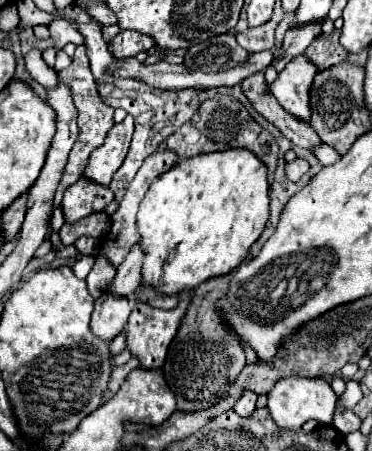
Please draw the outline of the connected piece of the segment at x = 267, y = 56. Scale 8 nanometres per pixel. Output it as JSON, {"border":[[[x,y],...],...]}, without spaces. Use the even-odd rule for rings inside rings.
{"border":[[[267,49],[267,51],[261,51],[261,53],[253,53],[253,55],[249,57],[249,63],[245,63],[245,65],[237,65],[235,69],[229,69],[229,71],[225,71],[225,73],[213,73],[213,75],[209,75],[209,73],[201,73],[201,71],[191,71],[191,69],[185,67],[185,65],[169,65],[169,63],[165,63],[165,61],[159,61],[159,63],[155,63],[155,65],[143,65],[143,63],[139,63],[135,57],[131,57],[131,59],[123,59],[123,63],[111,67],[111,71],[115,71],[115,75],[119,75],[119,77],[135,77],[135,79],[141,79],[141,81],[145,81],[147,85],[157,87],[157,89],[219,87],[219,85],[233,87],[233,85],[237,85],[237,83],[241,83],[247,75],[253,75],[255,71],[267,69],[267,65],[271,63],[271,59],[273,59],[273,51]]]}

